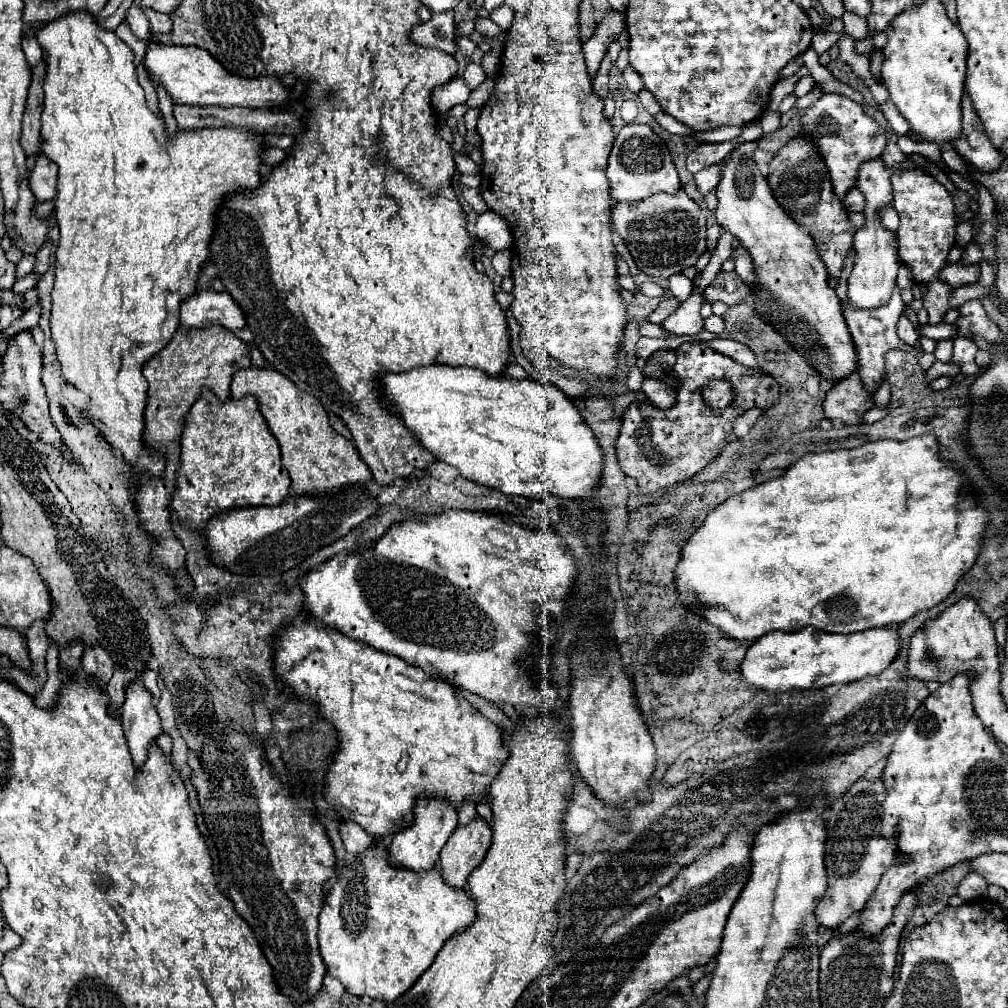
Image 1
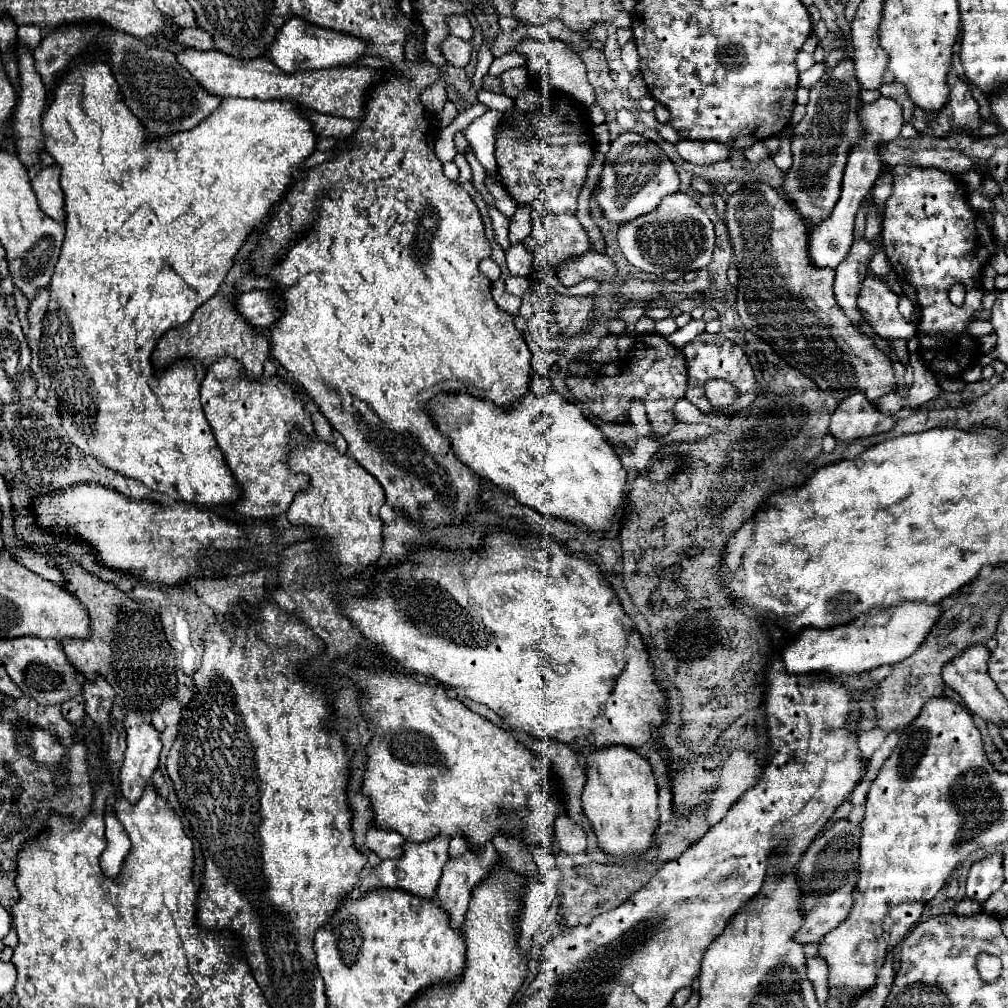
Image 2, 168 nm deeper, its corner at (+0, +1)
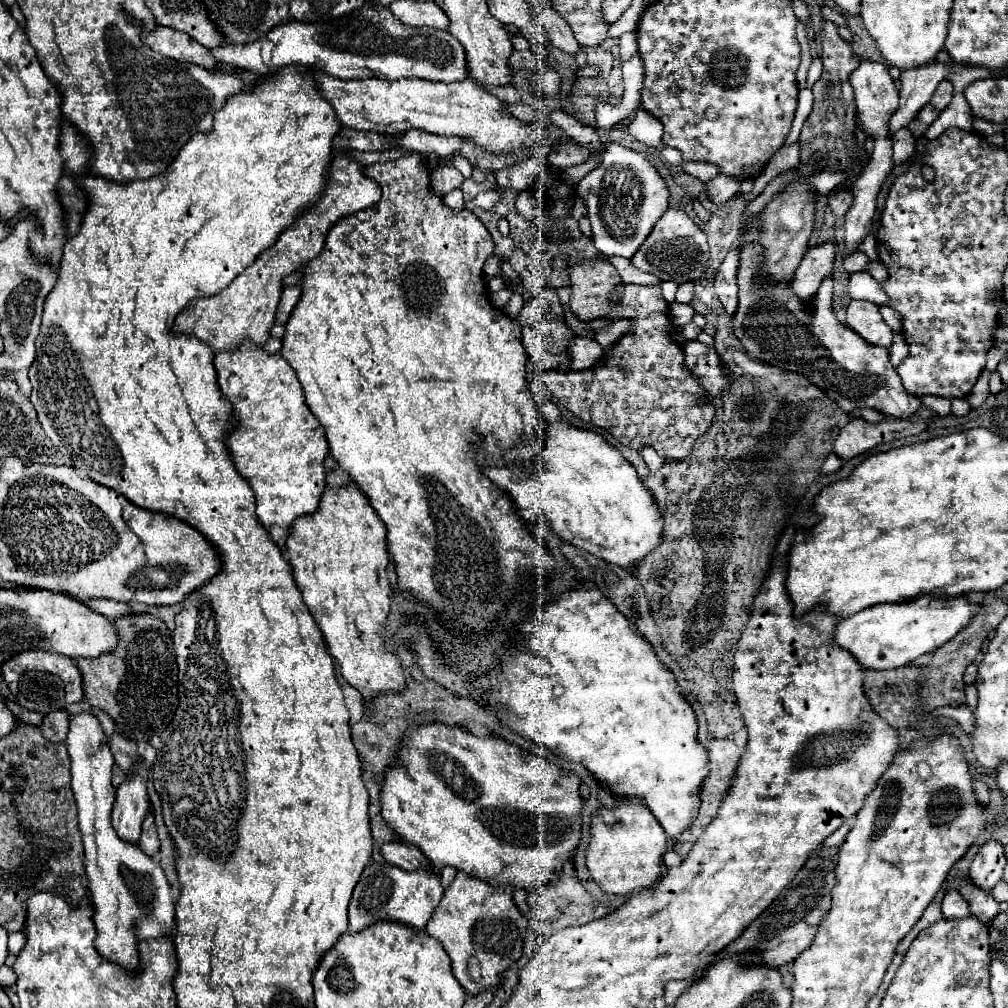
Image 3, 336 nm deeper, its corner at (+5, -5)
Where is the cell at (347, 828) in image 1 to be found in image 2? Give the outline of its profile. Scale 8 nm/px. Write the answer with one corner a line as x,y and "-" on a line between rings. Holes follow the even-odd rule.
373,826
367,832
365,844
381,860
387,860
387,858
399,858
403,854
405,838
401,838
401,834
397,834
397,832
387,832
387,830
381,830
381,828
375,828

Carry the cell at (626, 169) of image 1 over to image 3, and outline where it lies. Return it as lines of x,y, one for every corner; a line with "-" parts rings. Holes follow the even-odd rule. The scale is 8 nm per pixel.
616,142
606,144
602,164
578,182
576,194
588,210
596,250
604,256
632,258
632,252
640,248
652,224
670,206
670,190
656,168
642,154

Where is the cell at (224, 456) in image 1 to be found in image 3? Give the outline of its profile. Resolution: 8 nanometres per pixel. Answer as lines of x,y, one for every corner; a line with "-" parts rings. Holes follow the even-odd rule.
246,342
238,350
216,354
214,366
218,374
218,386
232,404
232,422
236,424
236,428
226,434
224,444
234,468
246,478
256,496
258,522
262,522
262,526
278,524
288,528
296,518
312,514
318,508
320,494
326,486
324,456
328,452
328,442
324,430
308,410
302,386
294,370
288,366
286,360
282,360
280,354
266,354
262,348

